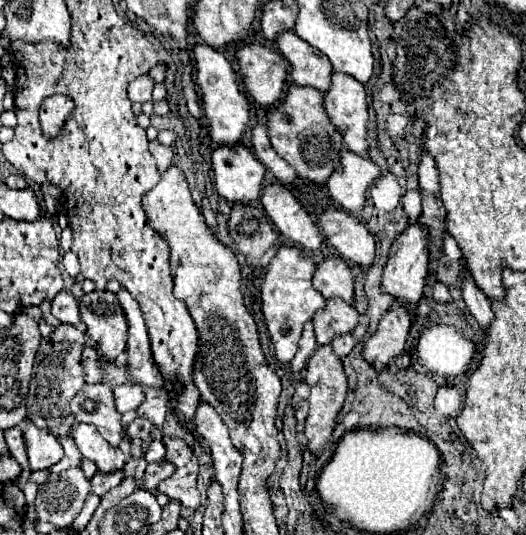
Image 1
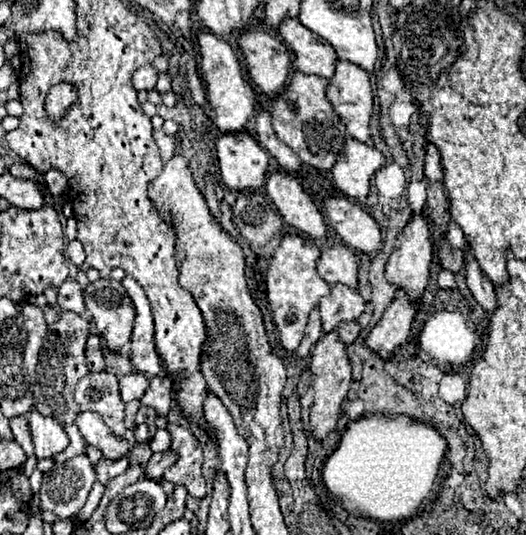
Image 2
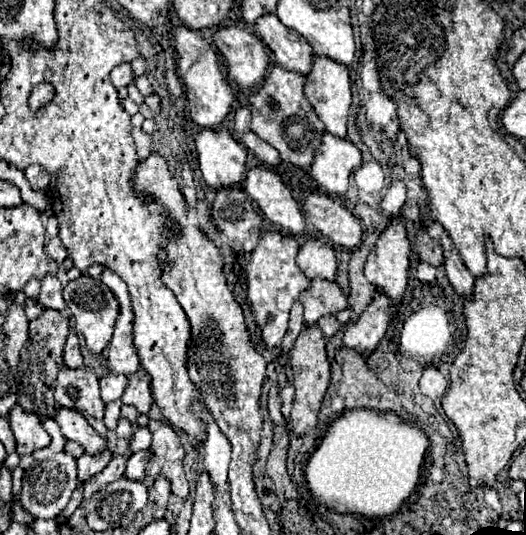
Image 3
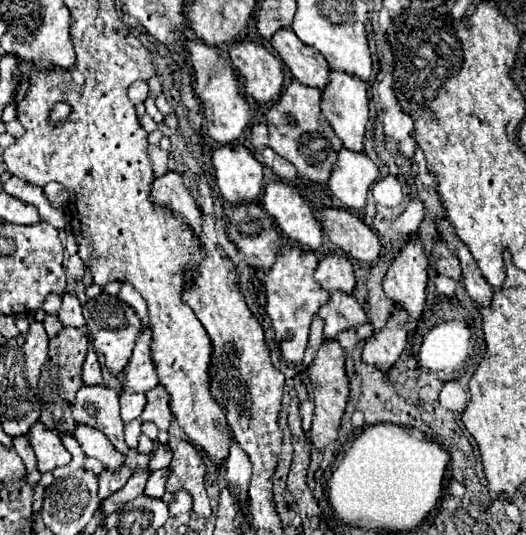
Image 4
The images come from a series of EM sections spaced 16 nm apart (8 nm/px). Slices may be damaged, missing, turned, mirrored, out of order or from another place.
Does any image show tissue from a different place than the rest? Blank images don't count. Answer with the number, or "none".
none

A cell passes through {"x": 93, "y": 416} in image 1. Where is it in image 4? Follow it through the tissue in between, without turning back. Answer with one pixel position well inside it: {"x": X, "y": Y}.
{"x": 97, "y": 406}

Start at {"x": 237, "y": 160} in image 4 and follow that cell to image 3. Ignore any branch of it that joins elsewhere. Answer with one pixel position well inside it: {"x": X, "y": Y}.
{"x": 221, "y": 159}

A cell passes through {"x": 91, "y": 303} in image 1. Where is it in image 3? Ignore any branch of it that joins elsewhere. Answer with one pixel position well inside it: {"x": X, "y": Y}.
{"x": 95, "y": 310}

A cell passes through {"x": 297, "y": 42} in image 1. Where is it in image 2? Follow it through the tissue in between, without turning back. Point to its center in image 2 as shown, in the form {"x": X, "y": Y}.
{"x": 314, "y": 56}

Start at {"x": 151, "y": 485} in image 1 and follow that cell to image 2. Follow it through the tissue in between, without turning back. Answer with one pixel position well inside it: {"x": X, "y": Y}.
{"x": 161, "y": 460}

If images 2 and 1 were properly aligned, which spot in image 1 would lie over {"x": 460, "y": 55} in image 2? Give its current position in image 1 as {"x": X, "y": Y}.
{"x": 455, "y": 67}

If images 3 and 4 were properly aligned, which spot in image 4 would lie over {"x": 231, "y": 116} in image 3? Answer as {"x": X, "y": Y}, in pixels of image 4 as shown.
{"x": 249, "y": 132}

